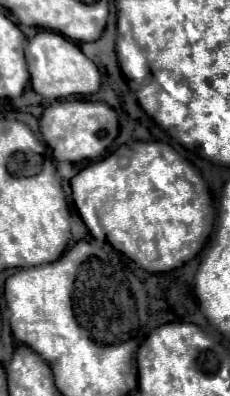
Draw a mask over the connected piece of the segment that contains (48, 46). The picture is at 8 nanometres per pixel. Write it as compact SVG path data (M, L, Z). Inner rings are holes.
M40 31L32 37L24 49L26 63L30 71L32 89L46 99L62 99L70 95L94 95L100 89L100 71L98 67L80 51L76 43L64 39L64 35L54 31Z

